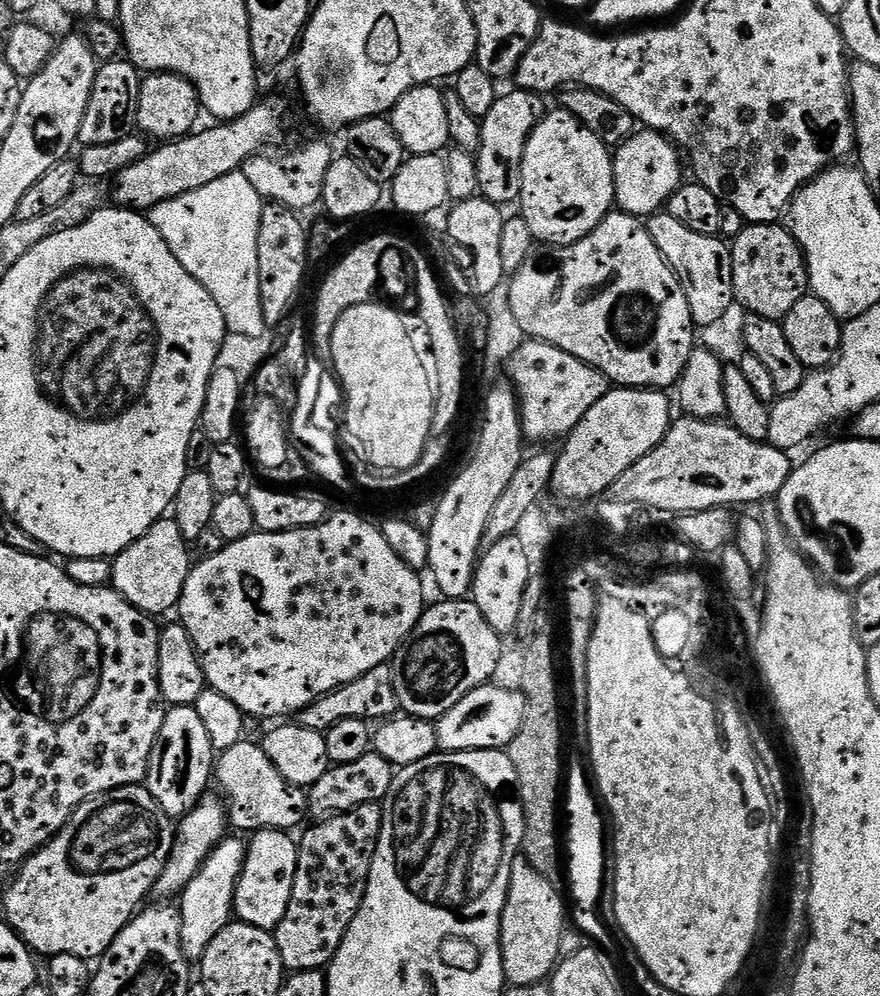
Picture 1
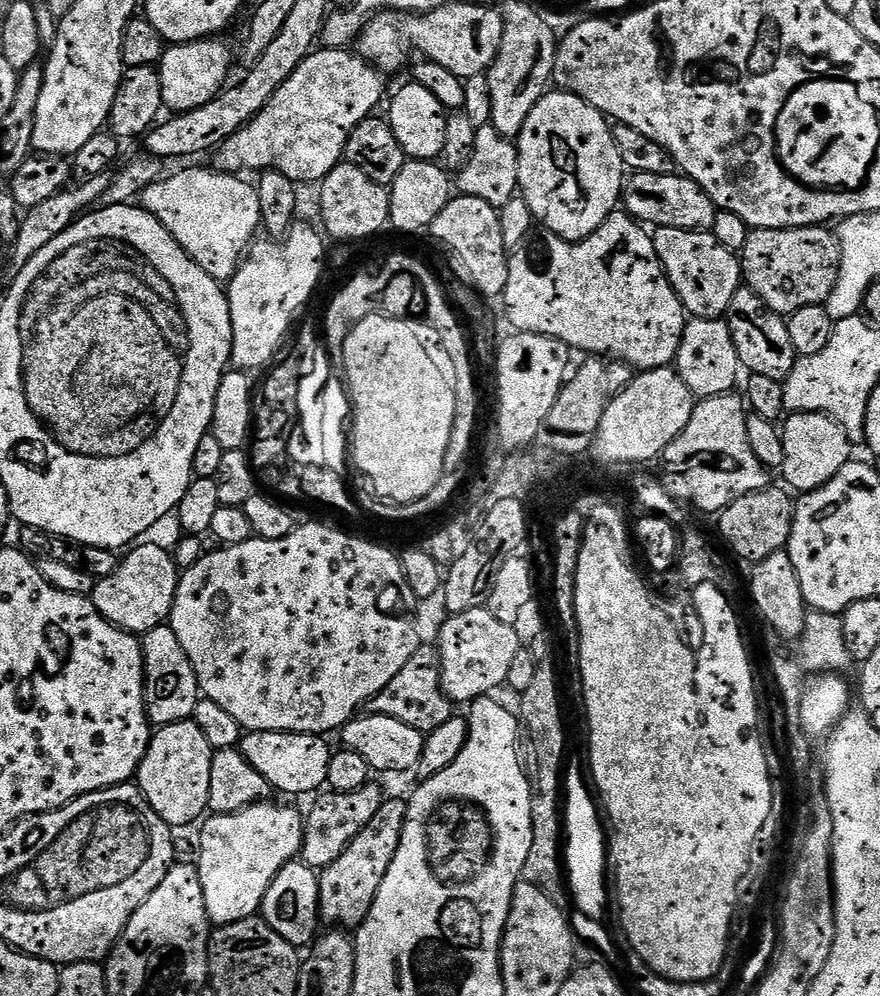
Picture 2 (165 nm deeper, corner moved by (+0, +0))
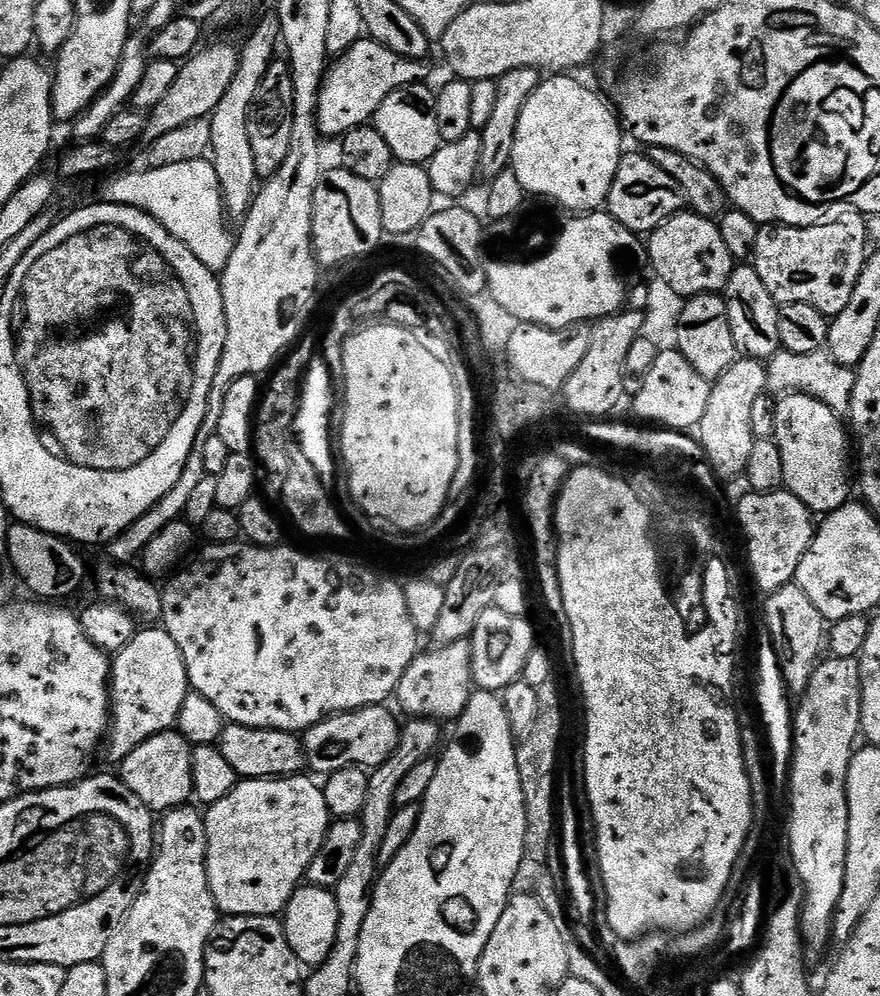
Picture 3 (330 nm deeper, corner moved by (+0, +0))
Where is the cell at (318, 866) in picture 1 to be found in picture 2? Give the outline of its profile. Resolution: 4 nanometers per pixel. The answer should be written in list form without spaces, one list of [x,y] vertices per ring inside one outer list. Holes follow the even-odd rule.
[[[385,799],[378,814],[366,822],[364,829],[353,838],[340,854],[318,872],[318,916],[328,926],[337,920],[344,930],[355,930],[368,916],[370,906],[382,884],[382,878],[398,850],[398,842],[404,825],[405,801]]]

